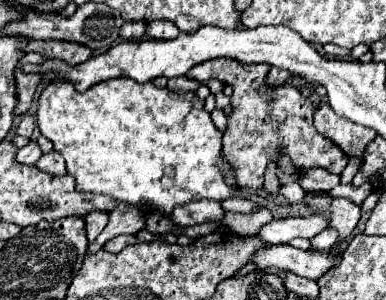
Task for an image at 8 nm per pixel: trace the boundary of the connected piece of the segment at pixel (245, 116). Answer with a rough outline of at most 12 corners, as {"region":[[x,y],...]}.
{"region":[[207,60],[187,78],[233,86],[223,156],[237,184],[261,188],[279,148],[299,170],[341,174],[349,158],[313,126],[269,64]]}

